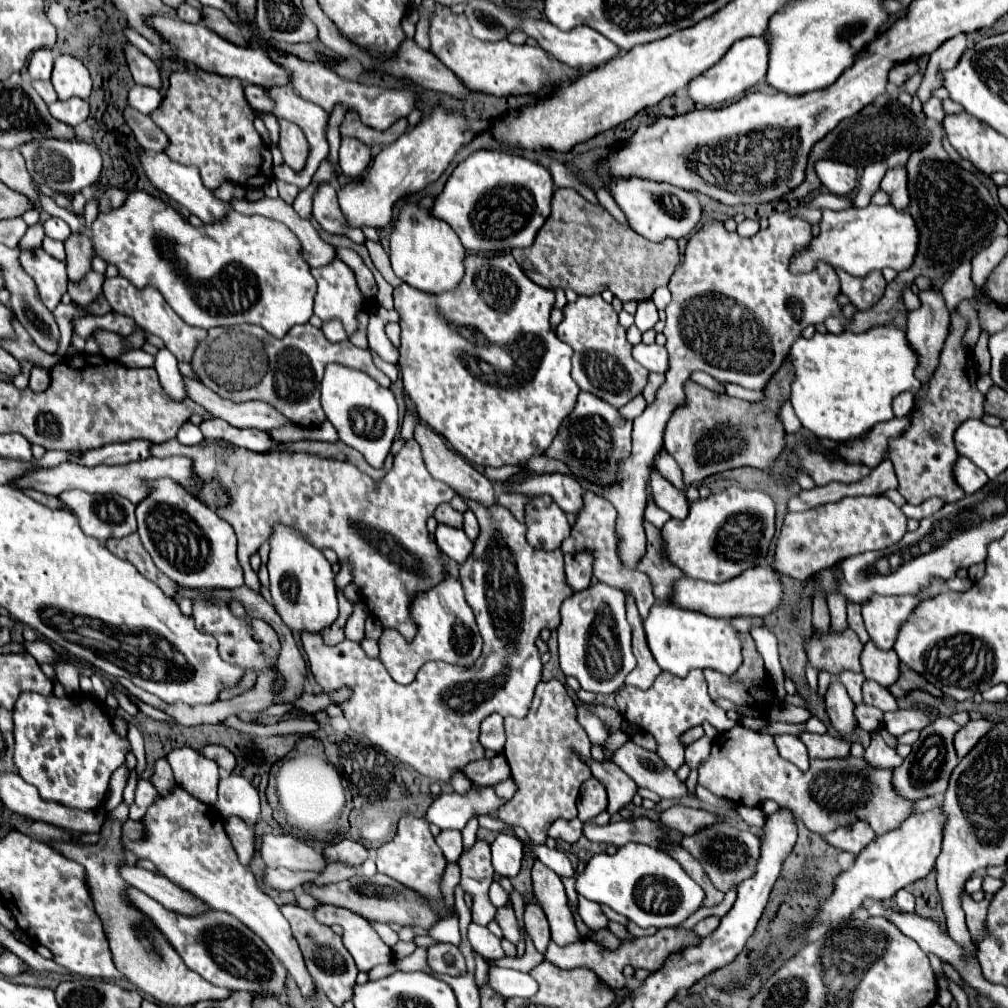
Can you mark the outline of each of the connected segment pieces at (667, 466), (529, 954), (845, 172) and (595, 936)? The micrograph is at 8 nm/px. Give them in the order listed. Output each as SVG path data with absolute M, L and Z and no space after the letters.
M658 453L656 455L656 467L658 473L668 479L676 489L686 491L686 485L682 485L682 471L678 469L678 463L674 461L674 457L670 457L668 453Z
M526 937L526 951L520 957L502 957L498 961L494 961L494 965L498 967L512 967L524 973L530 973L538 963L542 963L542 953L536 951L536 947L532 945L532 941Z
M818 161L816 173L822 186L830 189L834 195L850 195L856 189L856 169L838 161Z
M607 927L597 931L591 931L591 940L609 949L617 949L620 939L616 937Z

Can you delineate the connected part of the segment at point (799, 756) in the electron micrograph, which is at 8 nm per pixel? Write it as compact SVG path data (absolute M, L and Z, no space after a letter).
M776 735L774 737L776 747L780 751L780 755L794 763L800 771L808 771L810 769L810 757L806 753L806 745L802 745L802 741L796 735Z

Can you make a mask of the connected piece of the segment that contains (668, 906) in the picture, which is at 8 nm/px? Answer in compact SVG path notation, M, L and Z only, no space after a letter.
M628 843L614 855L600 853L586 863L586 871L576 879L576 891L590 901L608 905L640 927L676 927L696 913L704 903L704 889L664 851L642 843Z

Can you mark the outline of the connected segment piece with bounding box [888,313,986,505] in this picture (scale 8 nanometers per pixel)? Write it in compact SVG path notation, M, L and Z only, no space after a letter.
M954 313L952 315L952 331L950 331L948 339L944 343L944 349L940 353L940 365L938 365L936 373L932 375L932 379L916 393L918 409L914 411L914 421L912 421L910 429L904 435L900 435L898 439L894 439L890 443L888 457L892 459L896 475L898 475L898 481L900 481L898 491L902 493L902 497L910 505L918 505L918 503L922 503L922 501L926 501L930 497L938 497L942 501L958 501L958 499L962 499L966 495L966 493L962 493L962 487L956 485L956 479L954 479L954 473L952 473L952 469L956 465L956 459L958 459L958 451L956 451L956 445L954 445L954 433L966 419L984 417L986 397L976 387L976 381L978 381L976 365L974 365L970 353L960 343L964 331L966 331L966 321L958 313Z

